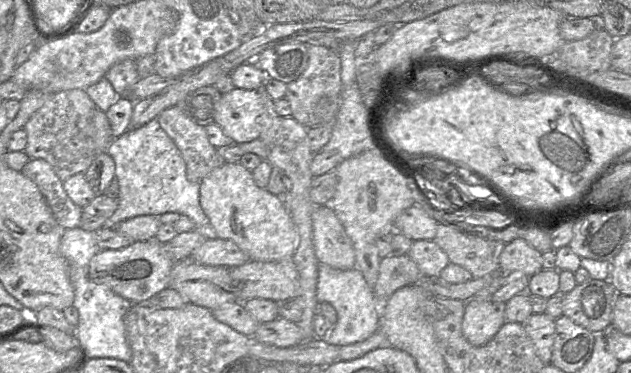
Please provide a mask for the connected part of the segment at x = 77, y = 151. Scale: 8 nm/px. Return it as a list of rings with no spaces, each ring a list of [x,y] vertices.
[[[71,89],[51,94],[23,129],[27,134],[24,152],[30,159],[44,159],[64,182],[77,173],[85,173],[95,157],[93,116],[96,105],[86,90]]]

